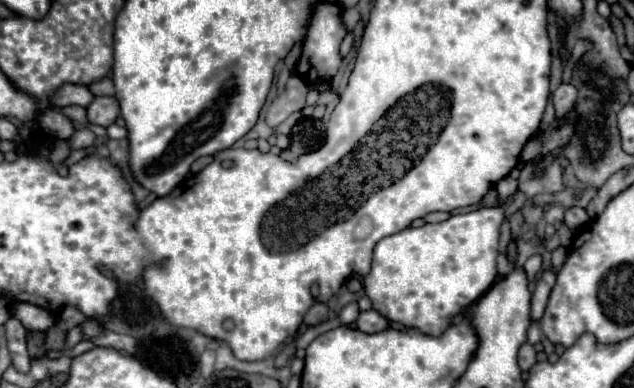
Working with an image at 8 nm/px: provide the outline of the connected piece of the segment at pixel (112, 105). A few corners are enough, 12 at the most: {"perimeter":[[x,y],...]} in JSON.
{"perimeter":[[98,96],[88,106],[88,122],[106,128],[118,116],[118,102]]}

